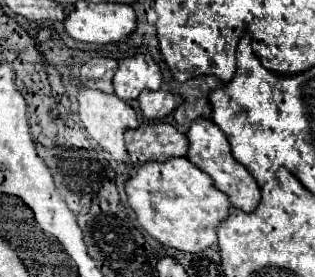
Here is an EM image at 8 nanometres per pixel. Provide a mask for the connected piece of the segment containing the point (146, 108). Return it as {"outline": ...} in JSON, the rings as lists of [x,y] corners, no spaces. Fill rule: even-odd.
{"outline":[[[158,89],[158,91],[142,91],[138,101],[146,119],[162,119],[170,111],[174,111],[178,103],[182,103],[182,101],[176,101],[174,97],[176,95],[172,95],[170,91]]]}

